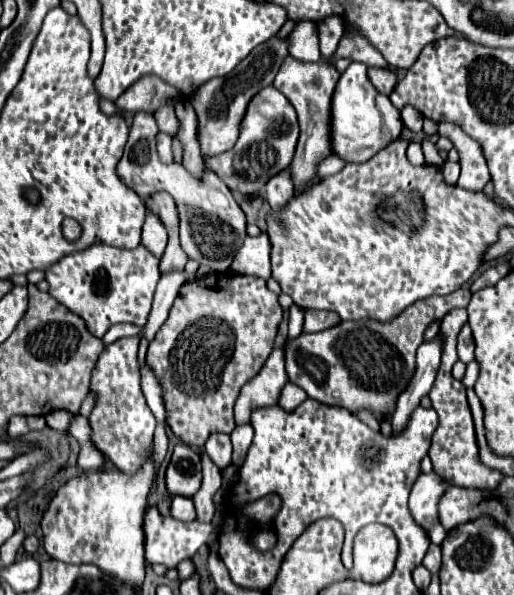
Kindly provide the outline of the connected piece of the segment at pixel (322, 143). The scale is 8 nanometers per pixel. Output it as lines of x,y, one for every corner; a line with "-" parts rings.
287,57
279,69
277,83
273,83
295,107
299,117
299,143
295,157
289,165
291,179
297,187
309,185
317,177
317,165
325,157
333,157
335,151
331,147
331,95
335,93
335,83
339,81
339,73
335,65
327,65
323,61
317,63
299,63
293,57

